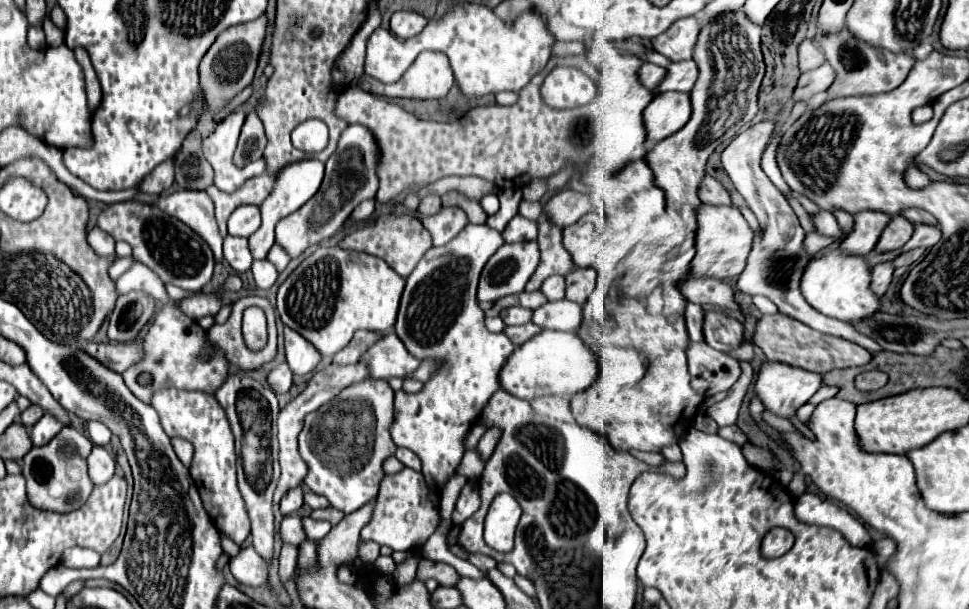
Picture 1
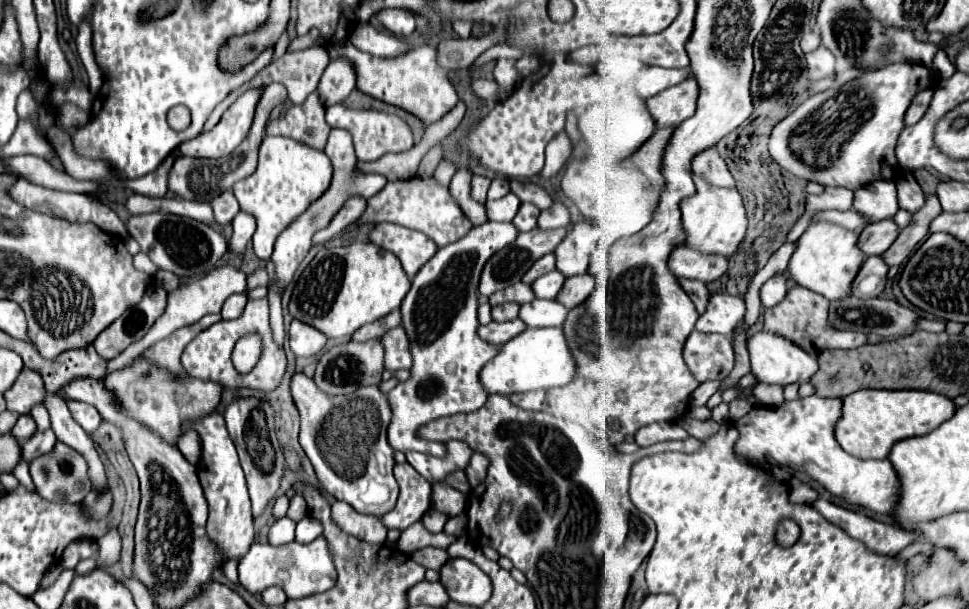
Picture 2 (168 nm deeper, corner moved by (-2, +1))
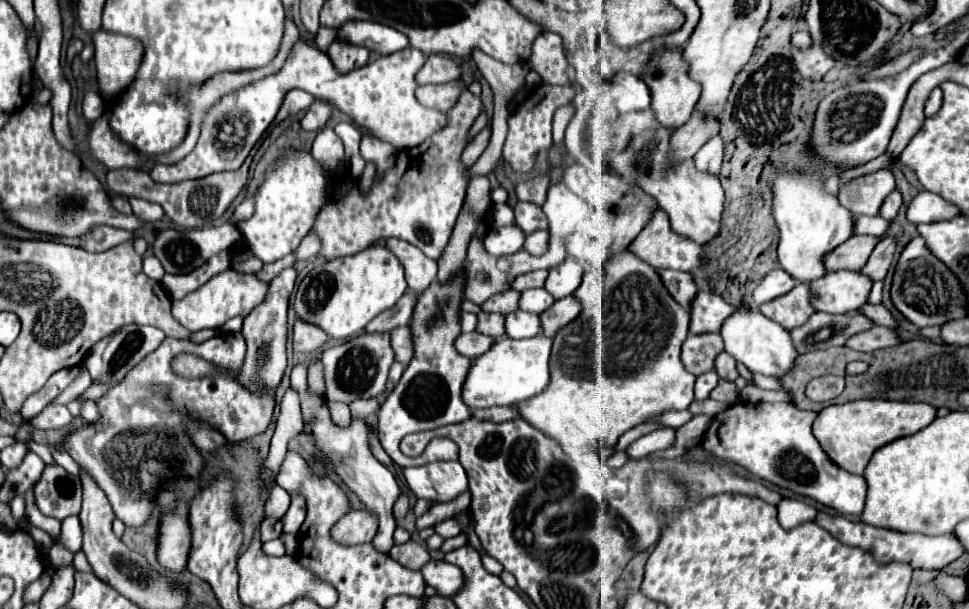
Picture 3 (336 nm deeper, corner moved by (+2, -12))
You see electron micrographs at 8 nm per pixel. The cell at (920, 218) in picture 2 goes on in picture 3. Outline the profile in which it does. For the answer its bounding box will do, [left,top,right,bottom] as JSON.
[863,237,897,281]

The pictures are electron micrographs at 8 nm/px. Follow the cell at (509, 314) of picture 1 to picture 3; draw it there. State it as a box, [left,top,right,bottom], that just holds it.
[477,313,505,337]

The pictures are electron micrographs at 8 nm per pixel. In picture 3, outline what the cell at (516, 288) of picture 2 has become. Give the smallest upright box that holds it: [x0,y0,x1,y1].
[483,289,519,315]

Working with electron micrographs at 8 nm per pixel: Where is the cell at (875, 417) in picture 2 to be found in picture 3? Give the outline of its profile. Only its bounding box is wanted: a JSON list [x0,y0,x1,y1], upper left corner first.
[813,399,937,475]

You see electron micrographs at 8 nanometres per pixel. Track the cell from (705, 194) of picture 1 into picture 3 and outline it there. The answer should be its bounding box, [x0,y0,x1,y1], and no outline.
[693,137,723,175]

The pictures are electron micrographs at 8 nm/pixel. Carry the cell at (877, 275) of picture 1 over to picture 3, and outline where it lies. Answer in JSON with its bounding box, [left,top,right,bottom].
[811,271,871,315]

